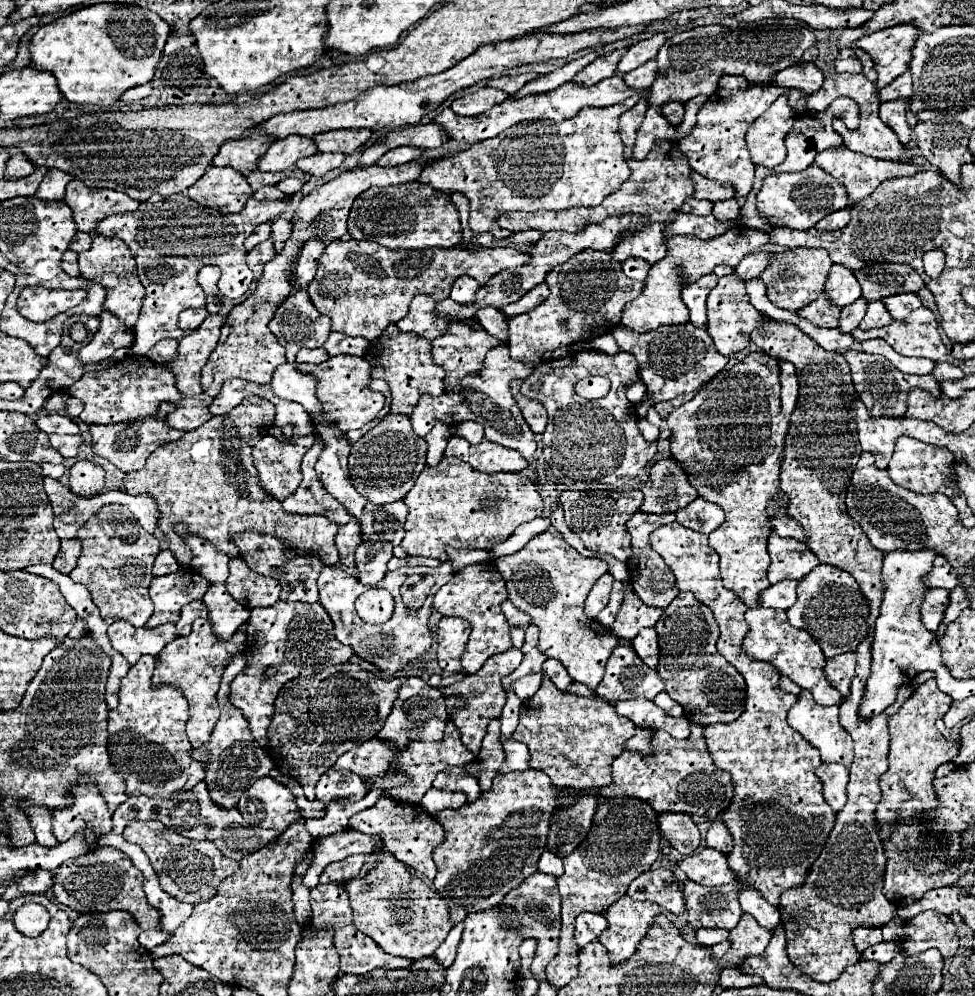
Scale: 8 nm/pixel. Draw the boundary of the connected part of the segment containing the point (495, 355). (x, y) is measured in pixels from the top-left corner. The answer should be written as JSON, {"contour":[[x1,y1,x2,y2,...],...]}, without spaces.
{"contour":[[505,345,489,349,483,369,473,373,473,375,469,375,469,377,463,377,461,385,457,387,457,393,443,393,437,399,423,397,419,401,419,405,417,405,417,409,415,409,413,417,411,417,413,431,419,437,425,437,431,431,435,419,443,421,447,426,461,423,461,421,477,421,477,423,481,423,485,427,485,439,495,441,495,443,499,443,503,447,515,449,527,461,531,461,533,453,537,449,535,435,529,429,529,425,525,423,525,419,523,419,523,415,521,415,521,411,517,407,517,401,511,395,511,381,519,379,519,377,527,377,531,371,533,371,531,367,513,361,509,357,509,349]]}

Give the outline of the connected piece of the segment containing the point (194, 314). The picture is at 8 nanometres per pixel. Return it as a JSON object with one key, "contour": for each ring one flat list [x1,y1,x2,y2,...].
{"contour":[[203,307,203,309,185,309,185,311,181,311,181,315,179,315,179,327,181,327,185,333,189,333,189,331,197,329,207,315,209,315,209,311,207,311,205,307]]}

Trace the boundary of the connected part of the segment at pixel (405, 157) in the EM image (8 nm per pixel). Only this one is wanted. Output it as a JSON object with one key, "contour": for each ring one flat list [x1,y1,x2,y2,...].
{"contour":[[397,147,397,149,387,151,387,153,377,161,377,165,379,165,379,167,395,167,395,165,403,165,403,163,409,163,409,161,417,159,421,153,423,153,423,149]]}

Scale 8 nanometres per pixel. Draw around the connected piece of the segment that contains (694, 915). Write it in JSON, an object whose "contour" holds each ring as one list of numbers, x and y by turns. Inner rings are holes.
{"contour":[[687,879,683,897,689,915,689,927,693,931,701,927,733,929,743,915,737,901,737,887,733,885,709,889]]}

